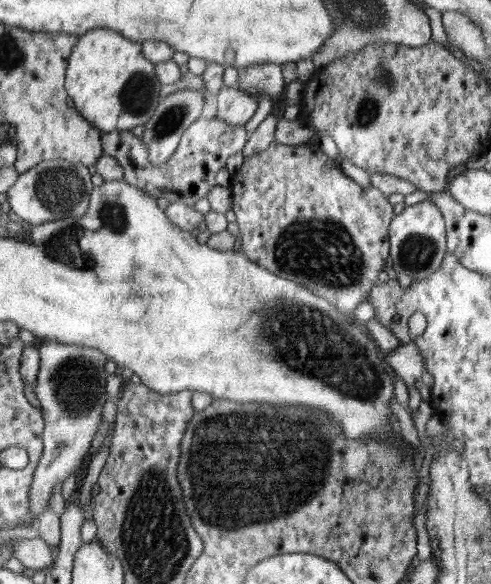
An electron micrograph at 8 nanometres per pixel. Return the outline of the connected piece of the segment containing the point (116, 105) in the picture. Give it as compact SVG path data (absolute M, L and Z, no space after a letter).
M91 29L71 49L69 69L65 69L69 101L79 117L89 121L99 133L127 133L145 125L161 101L161 83L155 77L151 61L141 53L141 45L111 29Z

